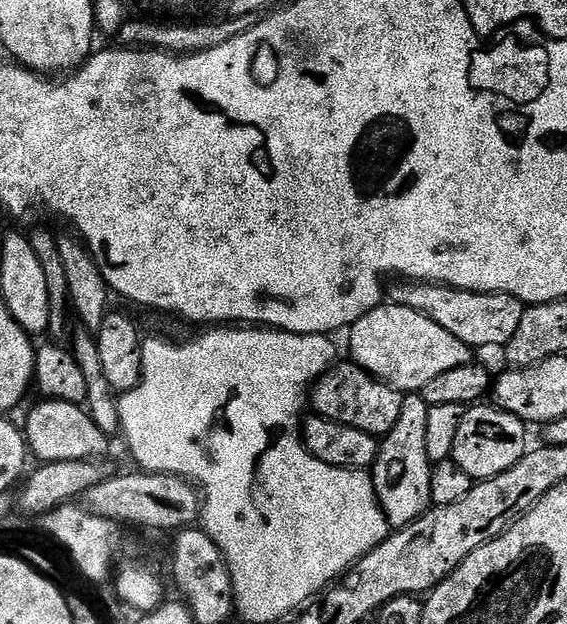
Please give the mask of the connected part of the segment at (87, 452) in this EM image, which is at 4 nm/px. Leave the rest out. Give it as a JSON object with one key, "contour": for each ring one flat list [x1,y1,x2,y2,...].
{"contour":[[45,399,41,400,39,403,41,405,33,404,30,408,30,423,28,424,26,430,26,444,30,450,31,456,33,458,37,457,37,462,47,463,49,461,87,461,89,459,100,459,100,456,107,451,108,443,110,443,110,437,99,430,98,424,94,423,94,419,91,418,87,408,76,405,73,402,52,401]]}

